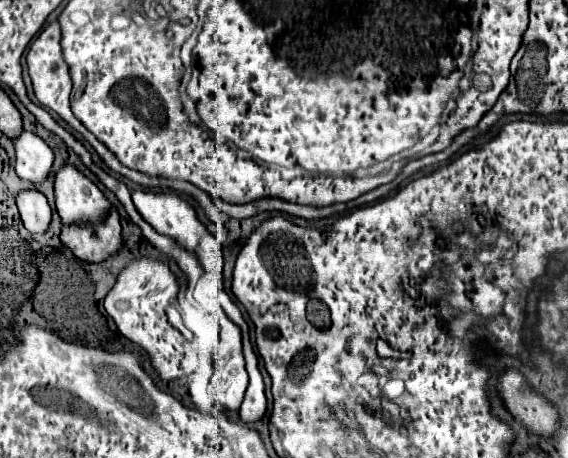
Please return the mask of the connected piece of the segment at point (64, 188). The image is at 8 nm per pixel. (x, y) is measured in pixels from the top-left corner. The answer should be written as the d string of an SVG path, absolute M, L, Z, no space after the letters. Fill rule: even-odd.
M64 164L54 172L54 196L64 224L98 220L110 208L100 188L72 164Z

